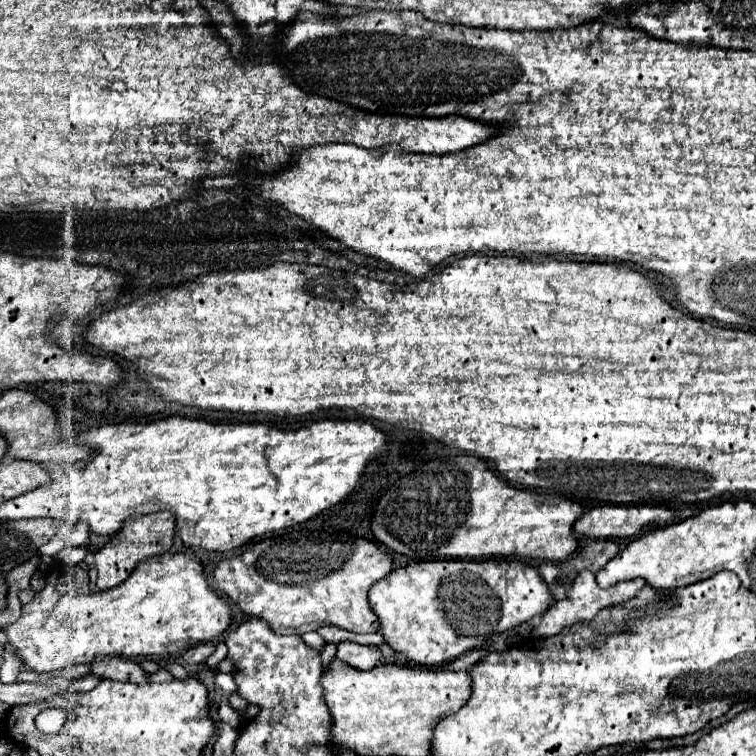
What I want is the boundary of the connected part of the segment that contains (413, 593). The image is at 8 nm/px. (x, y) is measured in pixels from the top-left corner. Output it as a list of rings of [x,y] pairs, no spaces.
[[[429,560],[397,568],[375,582],[369,590],[369,602],[379,616],[385,642],[395,652],[419,666],[441,666],[467,650],[483,646],[491,636],[513,630],[537,614],[541,616],[555,598],[539,572],[521,560]]]

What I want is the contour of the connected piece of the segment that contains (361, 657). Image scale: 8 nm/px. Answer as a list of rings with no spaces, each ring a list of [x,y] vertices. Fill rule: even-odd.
[[[341,642],[337,644],[337,658],[347,662],[359,670],[371,670],[377,666],[381,658],[381,650],[377,646],[361,646],[355,642]]]

